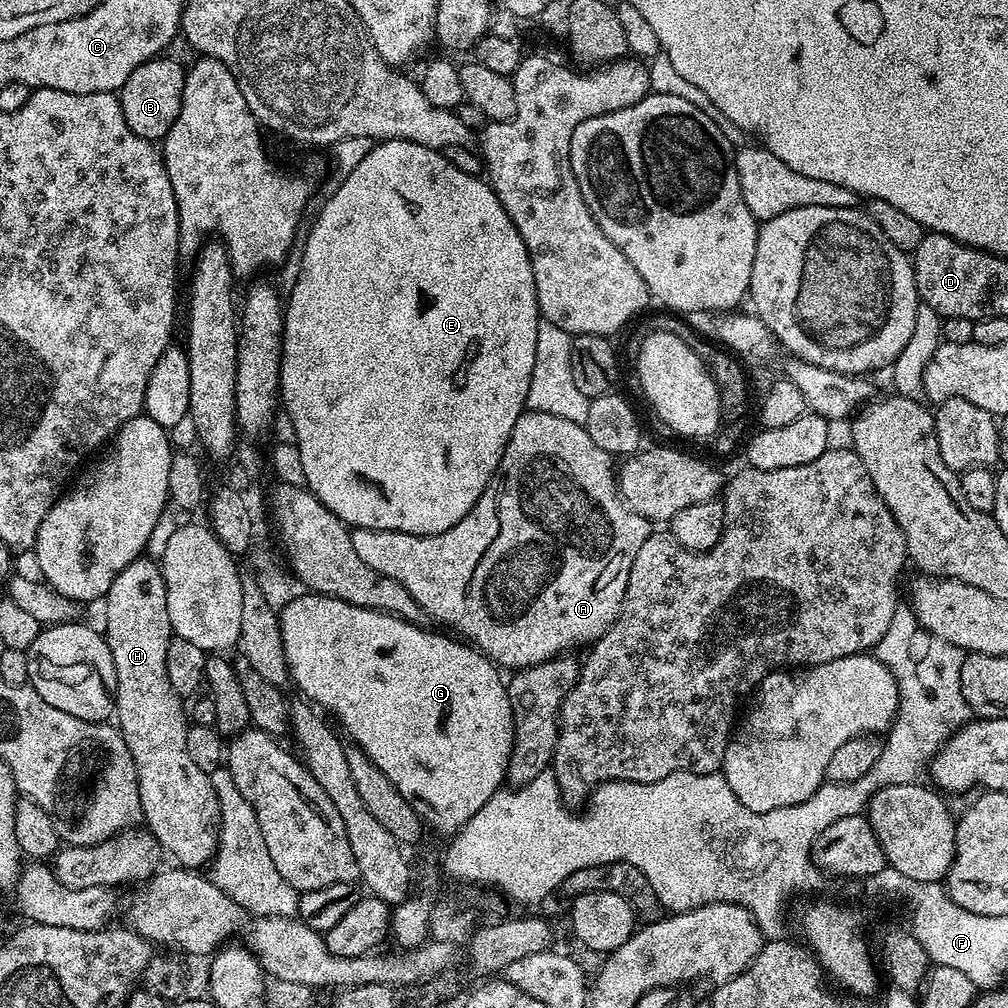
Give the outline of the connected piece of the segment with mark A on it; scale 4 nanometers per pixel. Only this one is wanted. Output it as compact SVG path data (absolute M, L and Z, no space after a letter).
M525 410L514 422L514 430L510 434L510 442L506 442L506 450L502 454L502 462L497 466L492 481L486 486L482 498L450 530L433 536L415 536L405 532L391 532L390 530L370 530L369 528L352 528L354 551L370 570L382 574L386 578L394 578L394 582L402 582L406 590L410 590L410 598L418 602L425 617L437 620L445 629L457 628L459 635L476 651L488 657L493 664L504 670L519 670L553 660L555 656L571 653L572 648L579 644L585 646L603 636L604 631L618 618L620 607L624 604L626 586L630 578L630 566L634 566L634 558L638 549L646 538L651 536L654 528L648 519L633 512L618 495L618 476L614 471L614 457L612 453L602 450L594 438L590 438L587 427L583 424L566 422L566 418L557 418L554 414L542 414Z

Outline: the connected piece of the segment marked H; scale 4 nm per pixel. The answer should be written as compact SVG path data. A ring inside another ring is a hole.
M149 558L130 562L130 566L126 566L126 570L122 570L118 578L114 578L108 595L103 597L103 604L102 635L108 641L108 649L114 658L116 675L114 720L130 750L130 758L134 758L138 774L138 794L142 798L144 811L143 823L160 843L161 849L176 859L173 861L177 865L189 870L203 869L215 856L219 842L219 802L211 775L198 770L194 758L190 758L190 721L184 717L185 701L174 690L174 686L170 686L170 678L166 678L166 650L170 647L174 633L170 626L170 610L166 610L166 582L159 563Z

